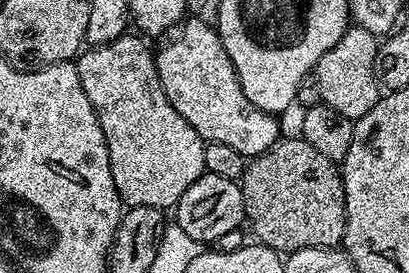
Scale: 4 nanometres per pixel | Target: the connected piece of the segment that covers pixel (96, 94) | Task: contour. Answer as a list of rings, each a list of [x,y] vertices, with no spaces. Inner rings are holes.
[[[124,36],[104,46],[84,49],[78,55],[75,67],[81,76],[81,88],[85,88],[85,96],[89,96],[93,112],[97,112],[101,132],[105,132],[114,193],[120,194],[128,207],[152,206],[166,211],[178,206],[189,184],[196,182],[206,171],[205,143],[202,136],[179,115],[177,108],[169,104],[159,83],[159,70],[155,67],[152,47],[147,47],[142,37],[131,37]]]

